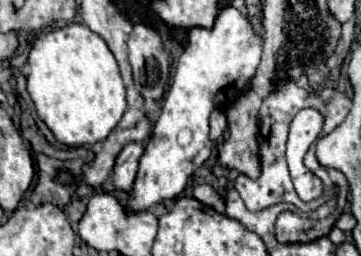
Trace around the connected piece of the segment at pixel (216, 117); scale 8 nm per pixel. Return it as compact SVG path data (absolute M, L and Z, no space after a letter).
M216 109L210 117L210 139L216 141L224 133L224 129L226 129L226 115L222 109Z

